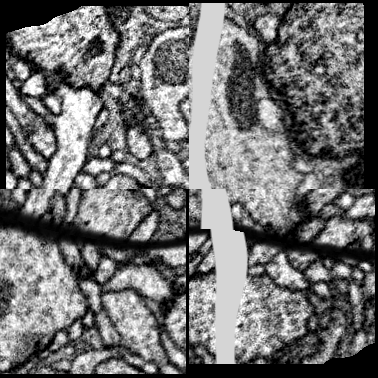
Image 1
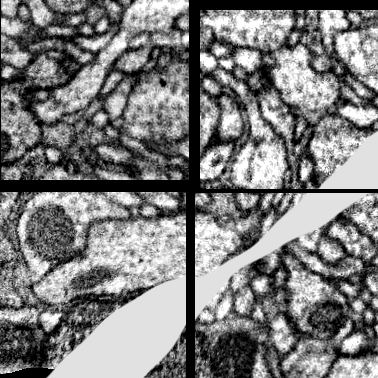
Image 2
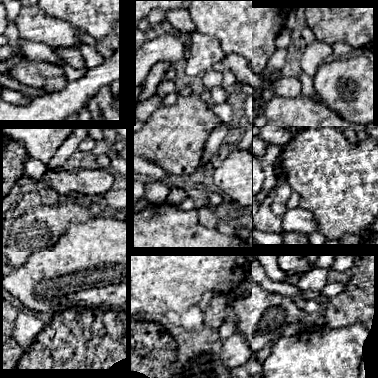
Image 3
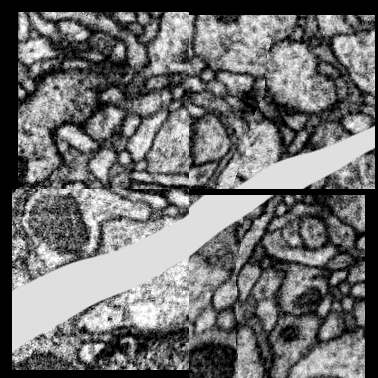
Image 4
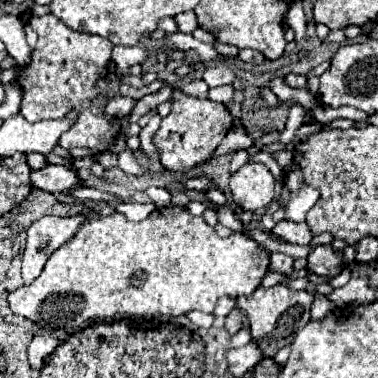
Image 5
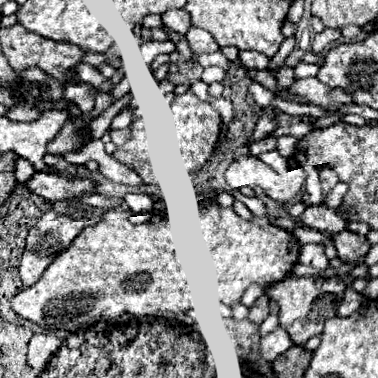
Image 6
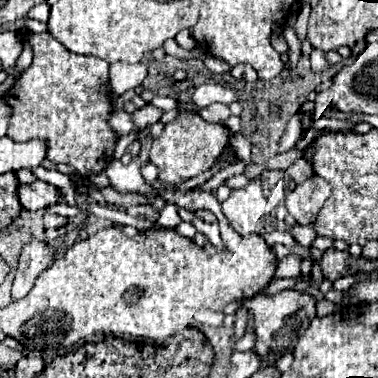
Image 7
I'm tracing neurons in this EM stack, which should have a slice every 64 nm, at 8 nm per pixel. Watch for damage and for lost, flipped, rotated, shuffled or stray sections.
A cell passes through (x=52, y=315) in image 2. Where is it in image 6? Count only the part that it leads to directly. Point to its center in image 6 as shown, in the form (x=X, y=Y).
(x=42, y=347)

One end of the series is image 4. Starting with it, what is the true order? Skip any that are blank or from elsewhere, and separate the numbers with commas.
4, 2, 1, 3, 6, 5, 7

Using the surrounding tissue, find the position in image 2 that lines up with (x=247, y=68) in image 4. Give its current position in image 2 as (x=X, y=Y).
(x=254, y=42)

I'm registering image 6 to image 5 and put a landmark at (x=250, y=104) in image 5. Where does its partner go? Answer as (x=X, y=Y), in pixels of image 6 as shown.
(x=243, y=104)

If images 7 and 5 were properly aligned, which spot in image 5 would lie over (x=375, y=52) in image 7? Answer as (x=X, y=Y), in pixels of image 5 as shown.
(x=364, y=51)

